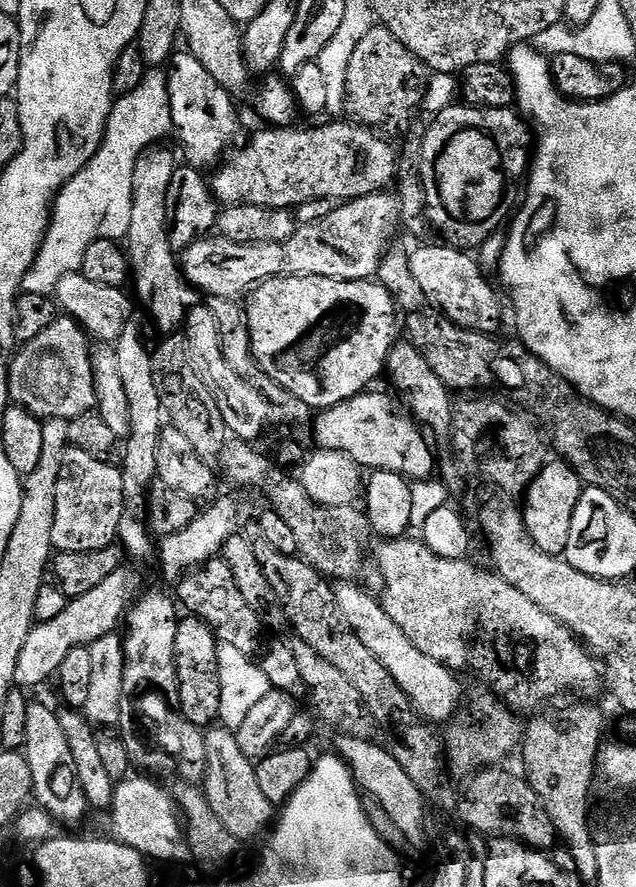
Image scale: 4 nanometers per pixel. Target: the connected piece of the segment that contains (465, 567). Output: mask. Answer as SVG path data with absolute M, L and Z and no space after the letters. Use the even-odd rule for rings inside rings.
M401 538L399 540L381 539L375 545L376 548L376 568L380 571L380 580L384 583L384 589L378 592L380 605L386 610L386 614L390 614L390 618L394 618L394 626L398 626L402 630L402 634L406 634L406 638L410 638L410 642L414 642L414 646L418 646L418 650L422 650L422 654L426 654L430 658L434 658L438 662L448 665L453 670L461 670L460 668L469 668L478 679L481 680L483 687L487 691L492 692L500 697L513 712L517 714L532 714L541 707L540 700L548 700L551 696L556 696L559 692L581 692L579 694L584 698L592 698L596 691L602 688L602 672L598 667L597 661L591 652L584 647L581 641L576 639L576 635L570 631L562 622L558 622L558 618L554 618L550 614L546 614L538 606L534 606L534 602L530 602L530 598L526 598L526 594L514 590L514 586L510 586L510 582L506 582L502 577L497 576L495 571L487 570L483 572L480 568L475 568L471 564L471 559L451 560L450 558L442 558L438 554L434 554L434 550L430 550L424 545L423 539L408 540L409 538ZM472 632L476 632L476 636L480 640L476 640L472 644ZM512 652L516 655L516 668L520 671L520 680L512 677Z

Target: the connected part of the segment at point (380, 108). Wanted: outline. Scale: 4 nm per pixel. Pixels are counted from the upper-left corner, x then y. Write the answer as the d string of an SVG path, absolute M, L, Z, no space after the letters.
M377 26L358 42L350 66L346 66L346 90L344 91L343 115L353 124L362 124L365 128L384 130L399 118L396 108L419 109L423 102L424 89L429 80L424 64L390 30Z

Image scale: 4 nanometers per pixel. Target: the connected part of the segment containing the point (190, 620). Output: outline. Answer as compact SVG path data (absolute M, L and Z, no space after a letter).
M195 614L185 615L176 625L174 662L176 663L176 685L180 691L178 705L178 711L182 714L180 716L203 730L215 725L220 719L220 707L222 706L218 641L212 627L199 620Z

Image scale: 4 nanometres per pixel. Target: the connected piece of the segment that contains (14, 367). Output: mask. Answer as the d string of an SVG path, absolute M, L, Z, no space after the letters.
M67 314L57 315L54 322L50 322L50 326L46 326L46 330L42 330L42 334L38 334L38 338L30 338L30 342L20 344L18 351L13 355L8 365L8 394L11 403L17 408L24 408L30 414L39 416L41 421L53 420L54 418L62 418L63 420L73 420L82 414L93 411L96 406L96 391L94 390L94 374L92 373L92 348L90 347L90 337L71 316Z

